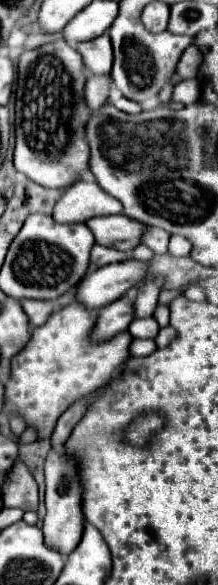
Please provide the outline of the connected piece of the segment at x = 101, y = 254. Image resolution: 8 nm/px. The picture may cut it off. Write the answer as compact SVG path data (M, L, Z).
M95 244L93 250L91 250L91 262L97 268L107 266L107 264L125 262L125 260L129 260L127 258L127 252L119 252L119 250L113 250L113 248L105 248L105 246L99 246L99 244Z

